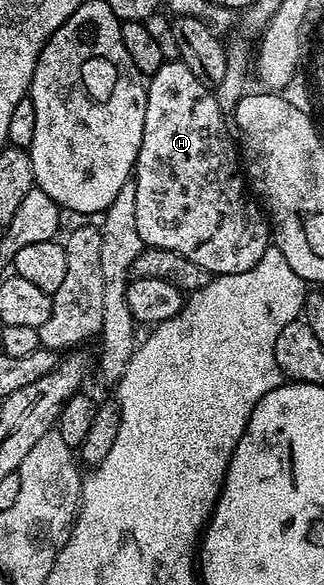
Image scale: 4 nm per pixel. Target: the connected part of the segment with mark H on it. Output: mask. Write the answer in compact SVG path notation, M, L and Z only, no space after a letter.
M179 60L165 61L147 82L142 146L131 177L135 184L135 228L139 228L145 245L179 252L179 256L195 260L199 268L213 276L255 268L271 245L270 223L247 189L239 150L231 130L229 135L225 127L225 118L227 122L226 111L219 108L216 93L201 82L187 64Z

